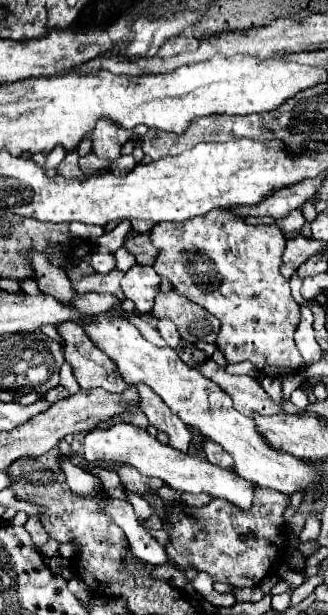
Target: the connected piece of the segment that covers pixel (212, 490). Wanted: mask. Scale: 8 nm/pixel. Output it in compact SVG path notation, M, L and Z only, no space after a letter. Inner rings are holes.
M119 422L119 424L111 426L109 430L103 430L103 432L93 430L85 436L83 442L85 442L85 460L87 462L131 464L143 476L159 478L159 480L163 480L165 486L169 486L173 490L191 492L191 494L205 492L213 498L225 498L243 510L247 510L253 502L253 494L255 494L257 486L249 484L249 480L241 480L241 476L237 476L237 472L219 468L205 458L199 458L199 456L193 456L187 452L179 452L179 450L171 448L169 444L161 444L155 436L147 434L143 428L137 428L133 424Z

